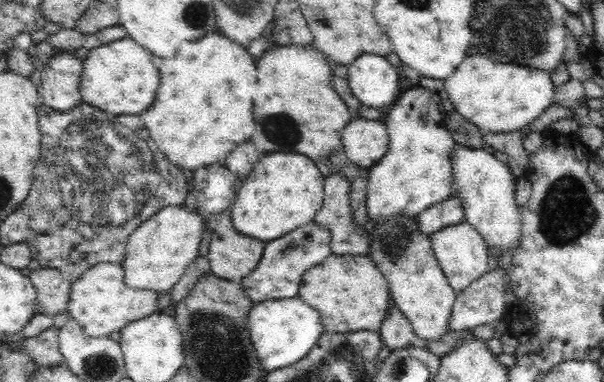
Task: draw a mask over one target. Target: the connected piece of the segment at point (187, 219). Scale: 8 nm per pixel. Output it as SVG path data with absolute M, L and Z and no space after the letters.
M170 205L159 210L128 237L120 263L125 285L133 289L154 291L158 295L171 291L197 257L203 232L203 220L198 211L192 212L184 205Z

